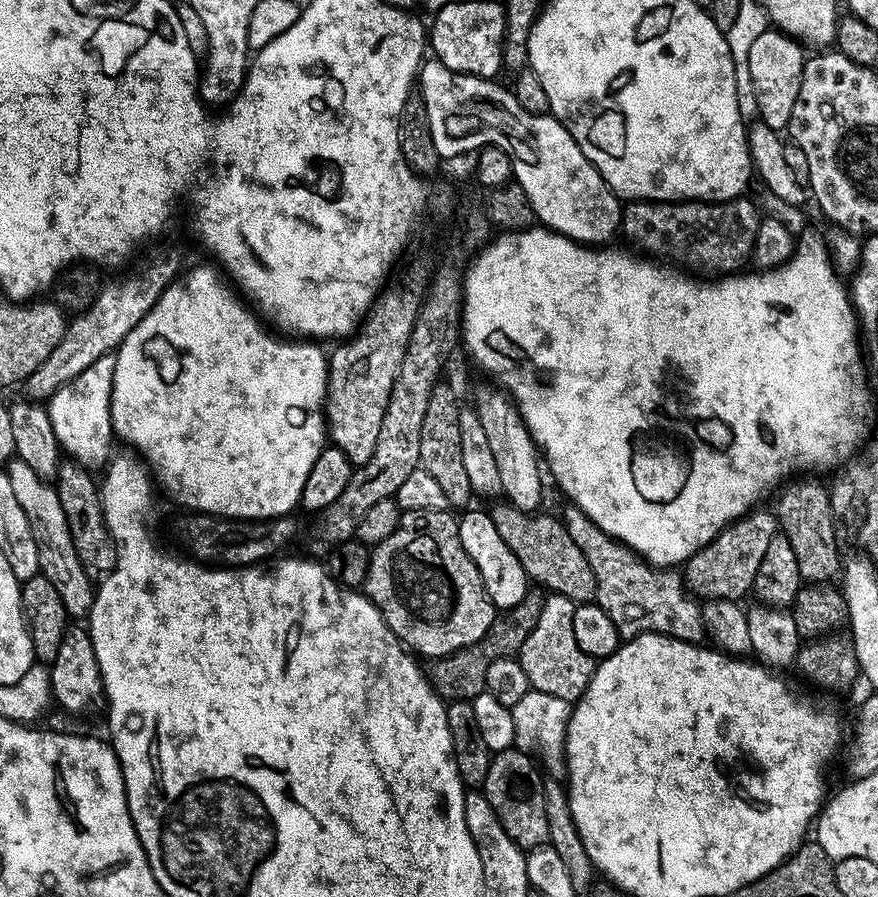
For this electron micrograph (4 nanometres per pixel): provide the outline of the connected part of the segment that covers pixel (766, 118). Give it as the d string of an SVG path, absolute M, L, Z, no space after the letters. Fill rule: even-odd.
M779 30L762 33L754 46L750 46L746 76L752 79L752 92L756 95L756 108L760 111L758 120L766 126L777 130L787 129L802 83L805 59L806 52L800 41Z

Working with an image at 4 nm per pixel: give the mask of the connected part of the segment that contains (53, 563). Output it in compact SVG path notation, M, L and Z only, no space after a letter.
M19 458L13 459L6 471L14 495L17 496L22 510L26 510L26 518L30 518L30 530L34 530L34 538L38 542L41 573L50 578L50 582L54 582L54 590L58 590L58 595L62 597L62 606L66 606L69 617L87 617L92 608L94 584L88 581L91 580L89 573L85 572L84 564L74 550L70 526L66 522L66 514L62 510L62 502L55 487Z

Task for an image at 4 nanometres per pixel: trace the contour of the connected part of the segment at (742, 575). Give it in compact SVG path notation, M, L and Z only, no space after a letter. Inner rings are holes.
M764 506L757 507L733 524L726 525L714 539L706 546L698 549L689 560L682 565L682 579L691 595L701 601L709 600L732 600L743 601L744 595L752 592L752 583L758 574L758 566L762 566L762 558L766 555L766 549L770 546L770 538L778 535L778 521L775 511L764 509Z

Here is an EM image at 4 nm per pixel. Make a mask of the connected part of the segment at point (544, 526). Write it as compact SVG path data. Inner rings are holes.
M500 502L496 509L491 509L490 515L494 526L498 526L498 534L502 534L502 542L506 542L514 558L522 562L529 581L536 583L537 580L545 584L540 586L549 593L557 592L577 602L588 602L595 597L594 570L590 570L590 562L586 562L586 556L578 550L563 523L560 525L552 516L523 512L507 502Z

